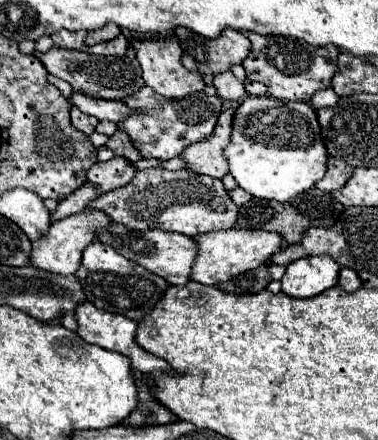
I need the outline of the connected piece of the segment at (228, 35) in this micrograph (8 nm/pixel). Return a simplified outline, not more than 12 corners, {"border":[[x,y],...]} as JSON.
{"border":[[182,26],[174,34],[182,64],[200,74],[226,72],[250,54],[242,32],[214,40]]}

